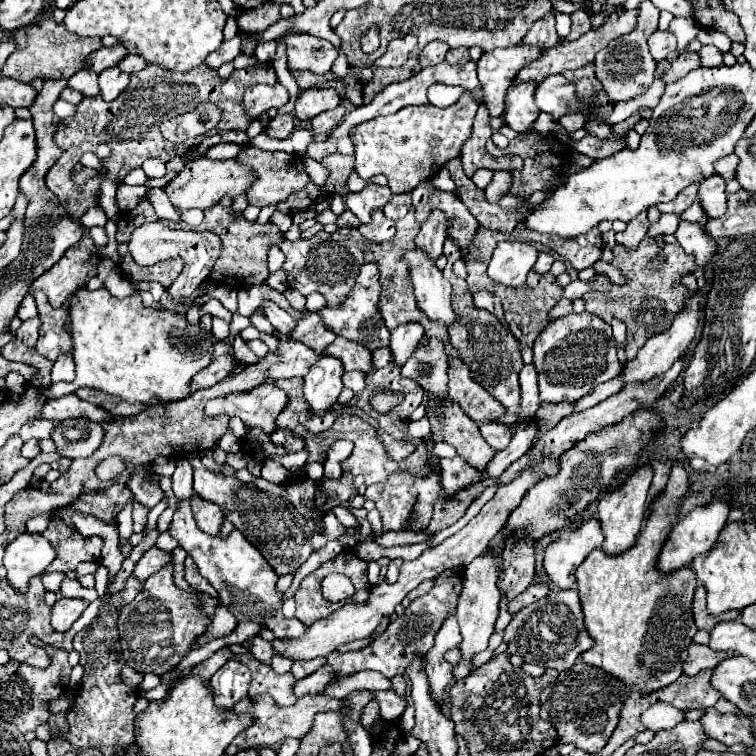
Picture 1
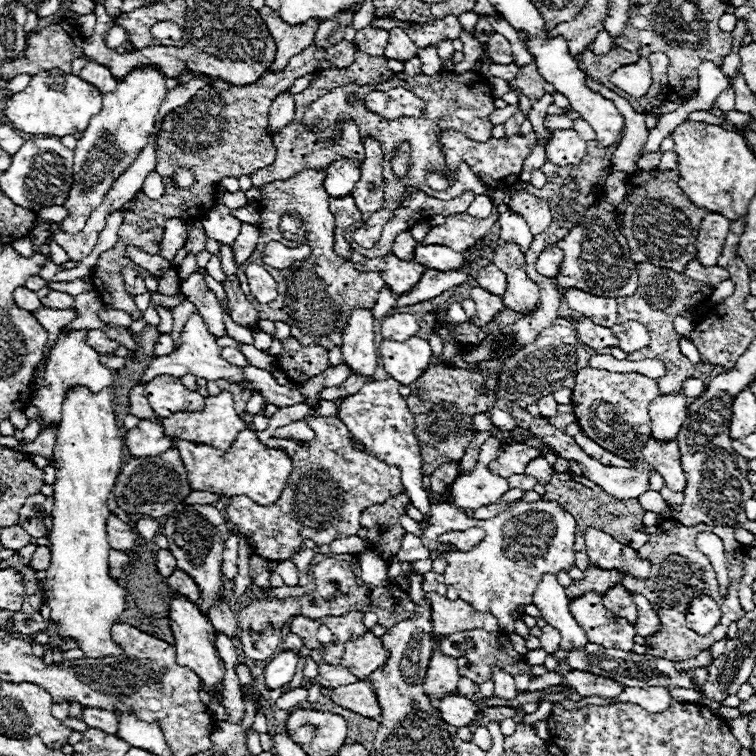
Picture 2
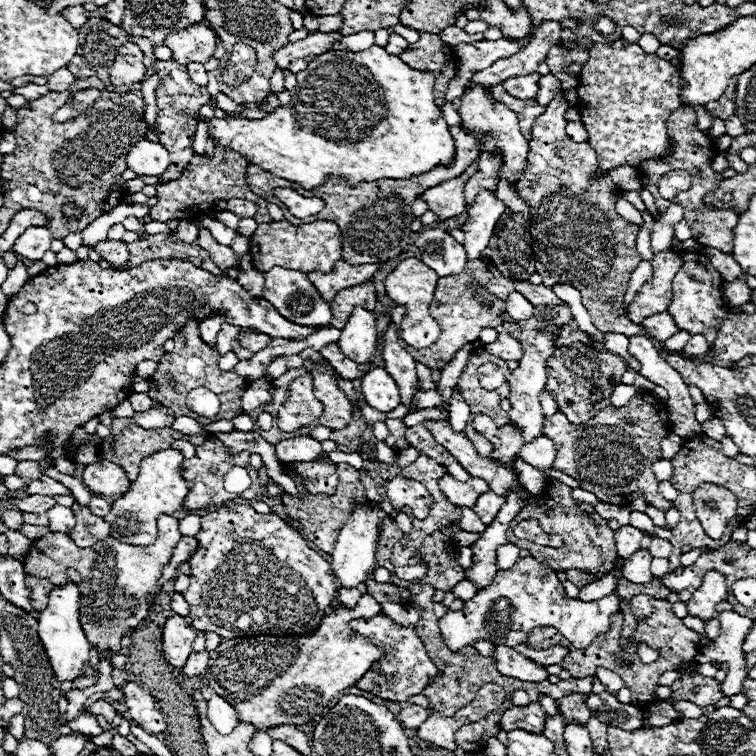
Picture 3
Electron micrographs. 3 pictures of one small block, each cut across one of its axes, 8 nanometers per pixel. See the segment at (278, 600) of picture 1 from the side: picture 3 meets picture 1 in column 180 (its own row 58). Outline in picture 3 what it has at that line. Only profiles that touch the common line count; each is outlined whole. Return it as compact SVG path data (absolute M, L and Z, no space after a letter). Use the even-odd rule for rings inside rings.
M544 20L540 26L536 26L530 32L530 42L520 52L497 60L490 68L474 74L468 86L486 84L490 88L490 86L502 84L510 76L526 76L530 72L536 72L540 62L546 60L550 48L559 41L562 30L565 28L575 30L580 24L580 21L574 20Z

